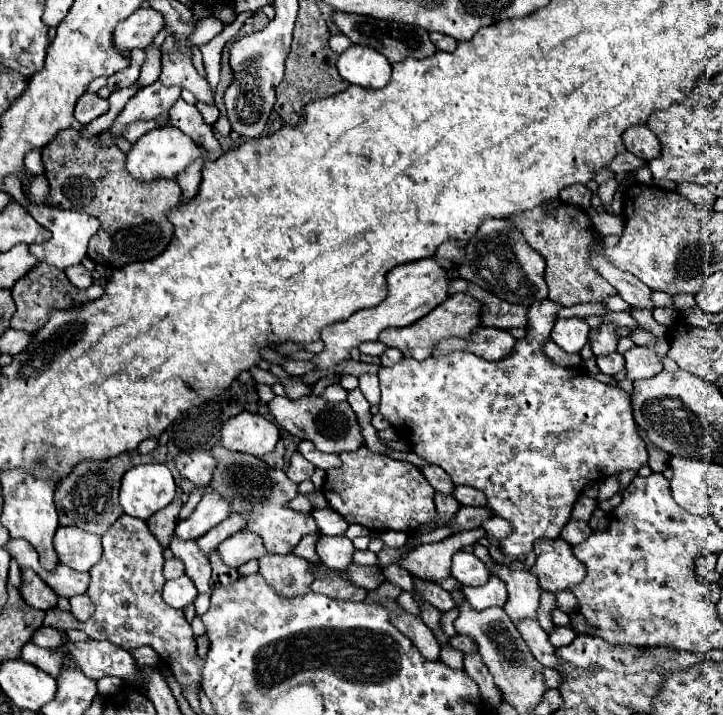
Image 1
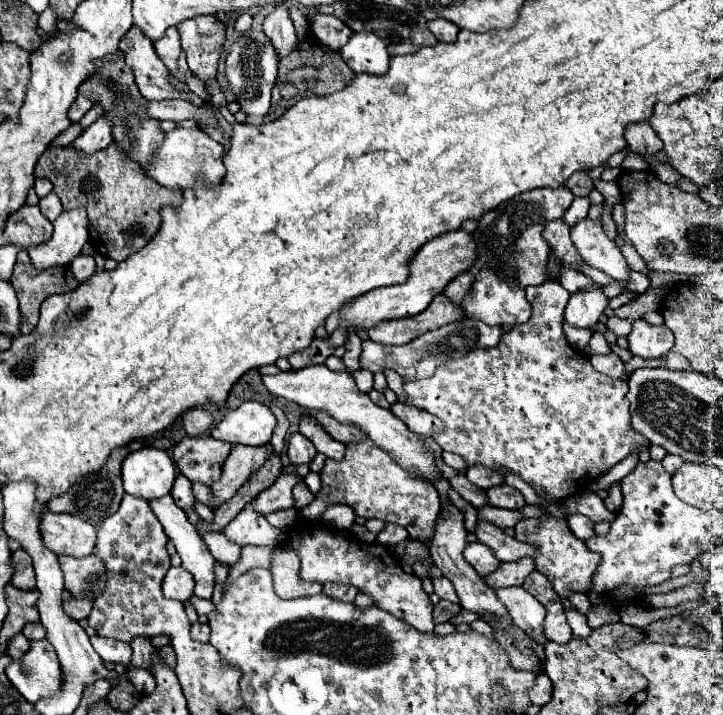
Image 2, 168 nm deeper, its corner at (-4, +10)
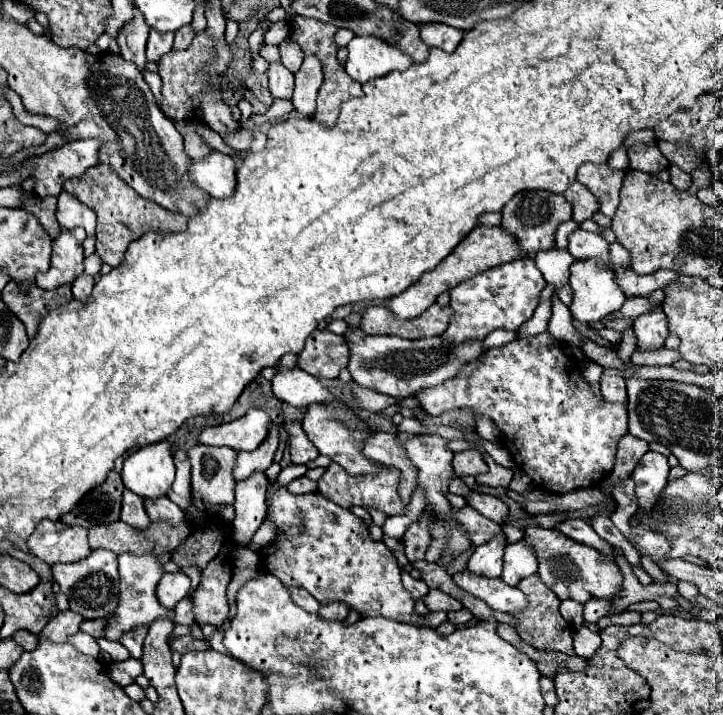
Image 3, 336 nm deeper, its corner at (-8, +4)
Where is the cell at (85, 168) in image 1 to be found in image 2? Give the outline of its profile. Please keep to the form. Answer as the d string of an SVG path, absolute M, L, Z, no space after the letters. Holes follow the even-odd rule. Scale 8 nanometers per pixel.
M118 144L86 154L74 146L50 146L36 164L36 176L44 176L54 184L54 194L64 208L84 206L90 218L92 248L116 262L144 248L160 230L160 208L180 204L178 188L164 188L144 174L138 162L120 152Z

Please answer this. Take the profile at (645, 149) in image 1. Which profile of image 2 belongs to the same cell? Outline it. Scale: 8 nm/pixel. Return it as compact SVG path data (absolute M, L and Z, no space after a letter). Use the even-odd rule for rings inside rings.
M648 122L628 124L626 140L628 140L628 150L636 154L656 154L662 150L662 140Z

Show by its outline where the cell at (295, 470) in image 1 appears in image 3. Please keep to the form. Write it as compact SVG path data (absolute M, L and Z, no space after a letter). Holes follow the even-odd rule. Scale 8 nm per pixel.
M298 420L288 422L288 424L284 424L284 430L288 432L288 438L290 438L290 454L292 454L294 464L306 464L320 454L318 448L306 438L306 434L302 430L302 422L298 422Z

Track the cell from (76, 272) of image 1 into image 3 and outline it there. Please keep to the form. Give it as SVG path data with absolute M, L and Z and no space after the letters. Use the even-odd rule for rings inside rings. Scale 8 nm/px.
M82 274L80 278L76 278L76 280L72 282L72 296L74 296L74 300L84 302L84 300L90 296L92 286L94 286L94 278L92 278L92 276Z

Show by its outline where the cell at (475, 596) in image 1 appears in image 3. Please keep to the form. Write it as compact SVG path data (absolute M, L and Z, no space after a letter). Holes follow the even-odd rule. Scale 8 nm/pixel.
M526 538L506 544L506 554L504 554L504 572L502 580L510 586L516 586L522 578L528 578L538 572L538 562L532 546L526 542Z

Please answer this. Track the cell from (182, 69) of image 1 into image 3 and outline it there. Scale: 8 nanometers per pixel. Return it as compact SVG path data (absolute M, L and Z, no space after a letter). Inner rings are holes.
M150 30L148 44L146 44L148 62L160 62L160 58L172 50L172 42L174 42L174 32Z

